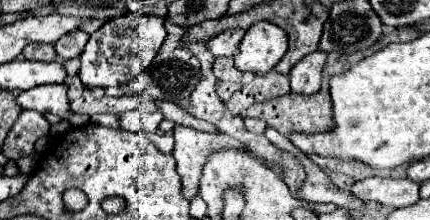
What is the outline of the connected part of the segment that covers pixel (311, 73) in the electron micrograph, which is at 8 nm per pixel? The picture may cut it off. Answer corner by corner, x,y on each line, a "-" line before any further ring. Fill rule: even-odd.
316,50
310,56
304,56
290,72
290,88
296,94
314,94
322,86
322,68
326,54

